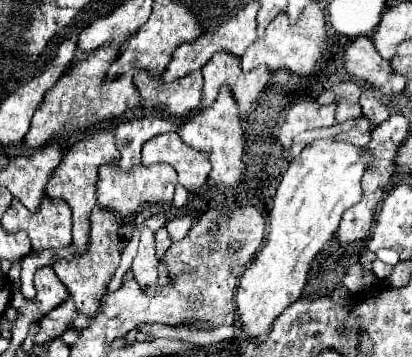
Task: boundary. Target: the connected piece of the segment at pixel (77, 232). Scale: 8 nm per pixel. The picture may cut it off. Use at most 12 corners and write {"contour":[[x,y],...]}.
{"contour":[[92,131],[54,169],[46,195],[72,209],[72,247],[22,259],[20,291],[36,269],[88,249],[98,169],[118,159],[114,133]]}

